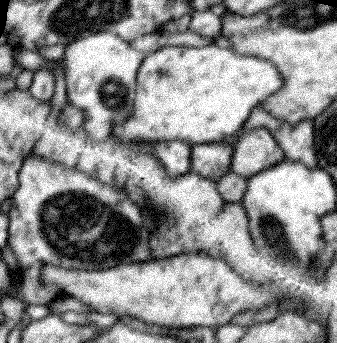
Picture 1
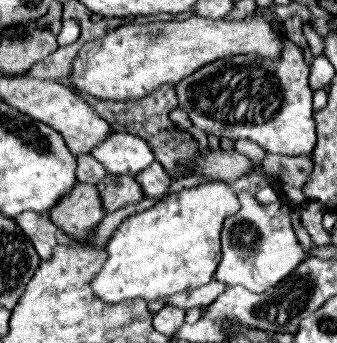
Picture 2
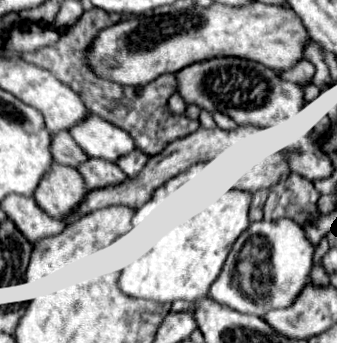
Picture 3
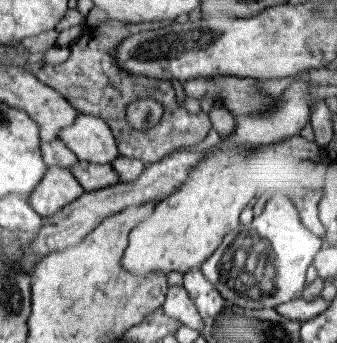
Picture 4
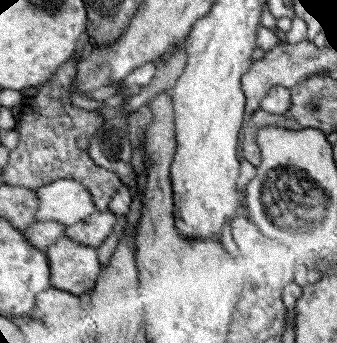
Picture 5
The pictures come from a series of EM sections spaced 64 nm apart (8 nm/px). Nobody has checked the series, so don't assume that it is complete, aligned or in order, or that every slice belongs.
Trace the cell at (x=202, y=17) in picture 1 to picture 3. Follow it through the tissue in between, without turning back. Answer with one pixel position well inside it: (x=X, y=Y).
(x=176, y=328)

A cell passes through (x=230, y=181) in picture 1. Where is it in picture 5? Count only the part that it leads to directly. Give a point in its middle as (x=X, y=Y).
(x=44, y=234)

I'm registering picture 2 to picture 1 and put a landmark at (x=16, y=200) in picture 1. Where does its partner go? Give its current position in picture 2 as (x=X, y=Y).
(x=311, y=99)

